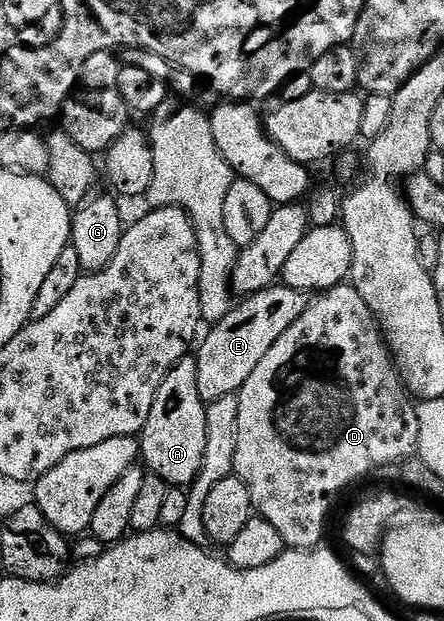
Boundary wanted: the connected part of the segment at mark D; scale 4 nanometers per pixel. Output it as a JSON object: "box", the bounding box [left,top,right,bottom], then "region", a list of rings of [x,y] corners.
{"box":[234,287,418,549],"region":[[[354,287],[340,288],[334,295],[328,297],[331,298],[328,299],[323,313],[308,311],[305,315],[301,315],[301,319],[297,319],[297,323],[293,323],[293,327],[289,327],[289,331],[285,331],[285,335],[281,335],[281,339],[277,339],[273,347],[269,347],[269,355],[265,355],[265,359],[257,363],[253,375],[245,379],[237,394],[239,406],[234,476],[248,485],[252,510],[258,516],[269,519],[269,523],[273,523],[273,528],[281,534],[284,546],[288,549],[313,549],[322,546],[323,532],[327,529],[327,516],[331,513],[331,496],[349,488],[354,481],[361,480],[366,473],[371,473],[374,469],[382,470],[399,461],[410,460],[417,451],[418,406],[404,387],[398,369],[394,367],[390,350],[383,340],[382,329],[376,323],[375,316]]]}

